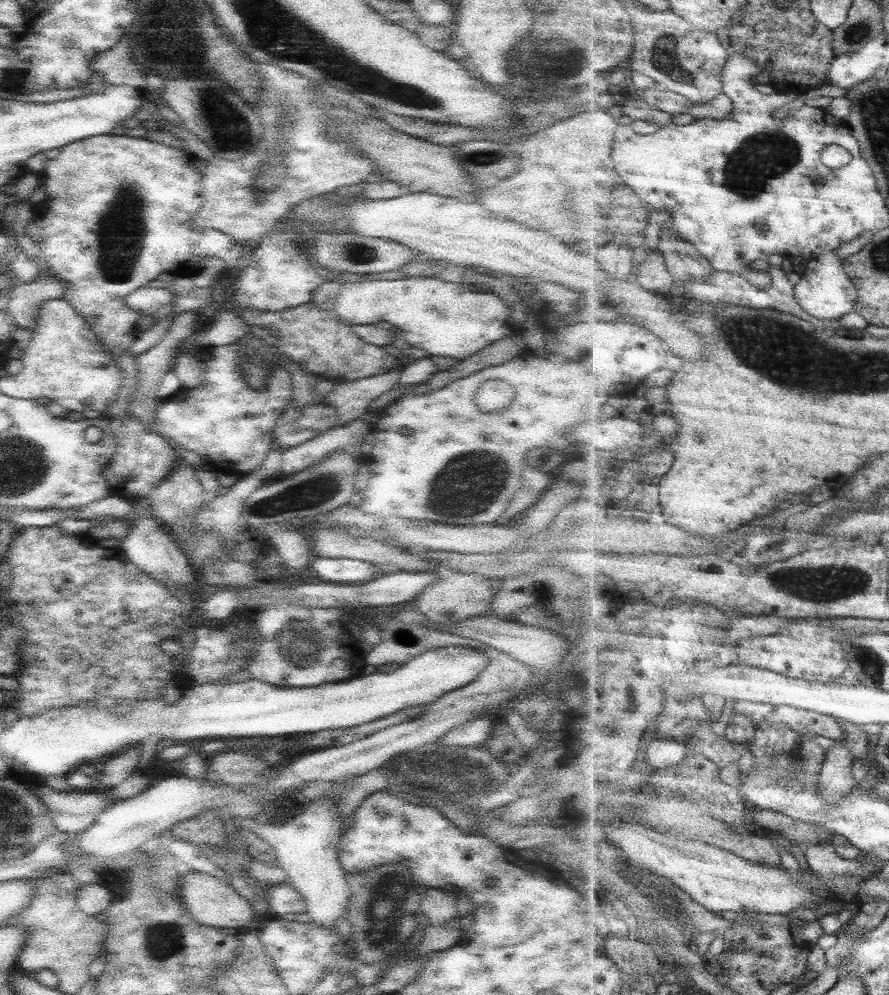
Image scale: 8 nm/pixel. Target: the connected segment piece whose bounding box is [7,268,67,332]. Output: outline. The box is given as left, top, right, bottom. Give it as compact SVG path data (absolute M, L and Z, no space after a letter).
M48 268L45 272L40 272L34 282L15 285L7 311L14 317L19 328L33 332L40 306L49 300L62 299L66 289L67 284Z

